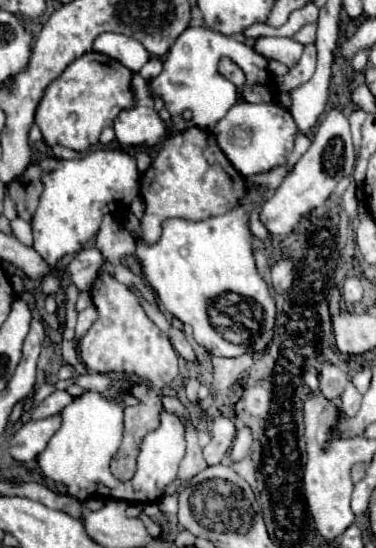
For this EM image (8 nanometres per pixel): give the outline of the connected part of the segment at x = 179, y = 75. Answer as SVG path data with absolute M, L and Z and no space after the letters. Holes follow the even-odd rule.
M188 27L172 49L166 55L164 69L156 79L148 81L148 89L152 97L160 97L164 107L172 115L172 131L184 131L190 127L200 127L204 131L212 131L214 125L228 113L228 109L236 101L236 87L232 81L218 73L220 57L230 57L244 73L246 73L246 89L244 97L250 103L274 103L276 101L276 81L268 69L268 59L254 53L252 47L236 41L234 37L226 37L208 27ZM190 109L192 119L186 121L182 111Z

